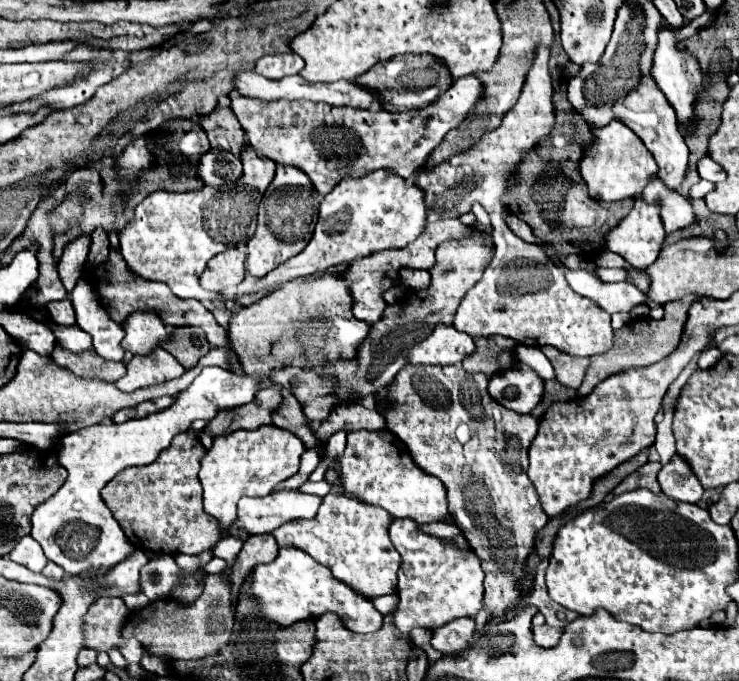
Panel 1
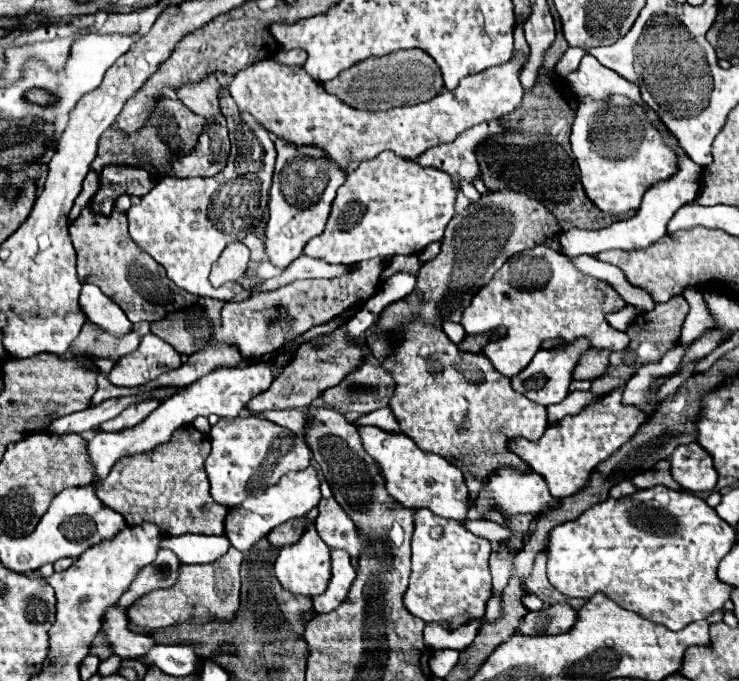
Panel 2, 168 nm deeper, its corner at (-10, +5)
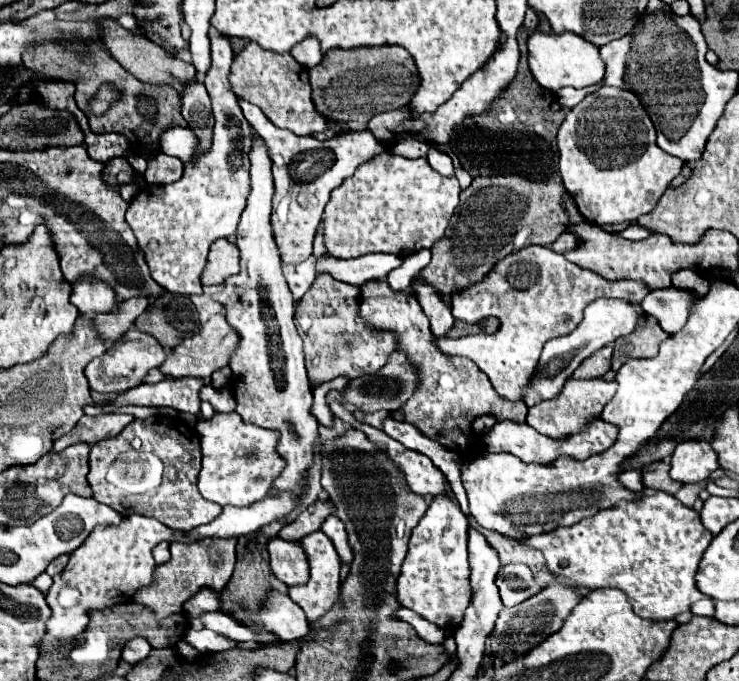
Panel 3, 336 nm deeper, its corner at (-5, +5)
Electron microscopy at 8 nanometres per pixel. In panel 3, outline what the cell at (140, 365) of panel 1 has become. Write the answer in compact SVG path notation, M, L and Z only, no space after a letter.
M131 329L131 331L127 331L127 335L123 339L113 343L99 359L89 363L87 369L85 369L85 375L87 375L93 391L117 393L119 395L127 389L133 389L133 387L141 385L145 375L149 373L149 369L161 367L161 363L165 359L167 359L167 355L165 355L163 347L157 343L157 339L153 339L151 335L145 335L137 329Z

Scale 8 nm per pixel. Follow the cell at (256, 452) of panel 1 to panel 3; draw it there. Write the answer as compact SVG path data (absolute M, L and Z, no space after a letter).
M215 413L209 421L199 419L195 429L203 451L203 467L197 485L205 499L219 505L243 507L271 493L273 479L285 469L285 459L277 455L277 431L245 423L237 413Z

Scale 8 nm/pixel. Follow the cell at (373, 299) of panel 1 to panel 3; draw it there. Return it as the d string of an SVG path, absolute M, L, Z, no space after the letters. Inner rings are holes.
M213 315L197 335L185 339L179 347L173 349L173 353L167 357L167 361L161 365L161 371L165 375L171 377L211 377L213 371L229 365L229 355L233 355L233 351L237 351L237 331L233 331L229 327L229 321L225 319L225 315ZM219 359L227 359L227 361L219 361Z

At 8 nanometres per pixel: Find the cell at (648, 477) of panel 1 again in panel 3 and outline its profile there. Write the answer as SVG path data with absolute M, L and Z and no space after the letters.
M663 461L645 465L643 473L641 473L641 481L647 489L659 489L659 491L665 491L671 495L675 495L681 489L681 483L677 483L669 477L669 465Z

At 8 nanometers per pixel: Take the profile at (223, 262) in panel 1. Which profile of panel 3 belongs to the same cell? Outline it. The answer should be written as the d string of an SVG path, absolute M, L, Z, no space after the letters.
M217 239L209 251L205 271L201 275L203 285L221 285L229 275L239 271L239 251L229 239Z

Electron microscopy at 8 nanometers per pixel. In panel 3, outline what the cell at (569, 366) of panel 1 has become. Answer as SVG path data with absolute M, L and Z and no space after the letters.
M611 345L595 351L591 357L587 357L577 369L575 369L575 379L593 379L593 377L603 377L611 369Z

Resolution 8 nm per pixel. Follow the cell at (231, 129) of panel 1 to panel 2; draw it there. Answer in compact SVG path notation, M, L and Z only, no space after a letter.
M210 73L198 83L186 83L176 91L176 97L194 113L202 115L204 119L218 119L222 117L220 107L218 107L218 79Z

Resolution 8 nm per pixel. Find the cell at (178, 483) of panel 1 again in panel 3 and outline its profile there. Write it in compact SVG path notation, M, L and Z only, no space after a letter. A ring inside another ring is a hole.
M153 415L149 419L131 421L119 435L99 441L91 447L89 453L89 475L87 481L93 489L93 499L113 507L119 515L145 515L161 521L175 531L191 531L199 525L213 521L221 513L221 505L203 499L197 491L197 475L201 469L201 445L199 435L193 425L183 419L169 419L165 415ZM139 440L139 449L132 446L132 441Z

